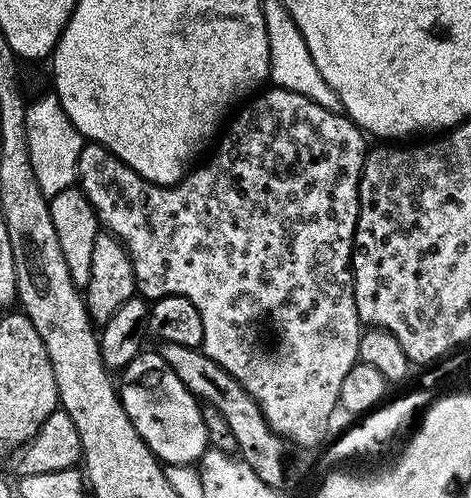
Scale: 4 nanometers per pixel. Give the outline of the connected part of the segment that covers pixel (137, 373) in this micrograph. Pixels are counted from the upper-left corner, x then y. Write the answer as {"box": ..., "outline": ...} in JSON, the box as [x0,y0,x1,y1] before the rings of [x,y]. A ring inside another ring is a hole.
{"box":[119,350,210,465],"outline":[[[145,350],[126,366],[123,376],[125,376],[125,385],[120,385],[119,388],[121,405],[127,410],[135,430],[139,430],[143,442],[147,442],[147,446],[157,455],[162,465],[196,465],[205,453],[205,449],[210,447],[209,438],[201,417],[201,404],[187,390],[187,386],[183,386],[179,378],[175,378],[175,370],[171,370],[171,366],[167,366],[167,362],[163,362],[163,358],[156,351]]]}

